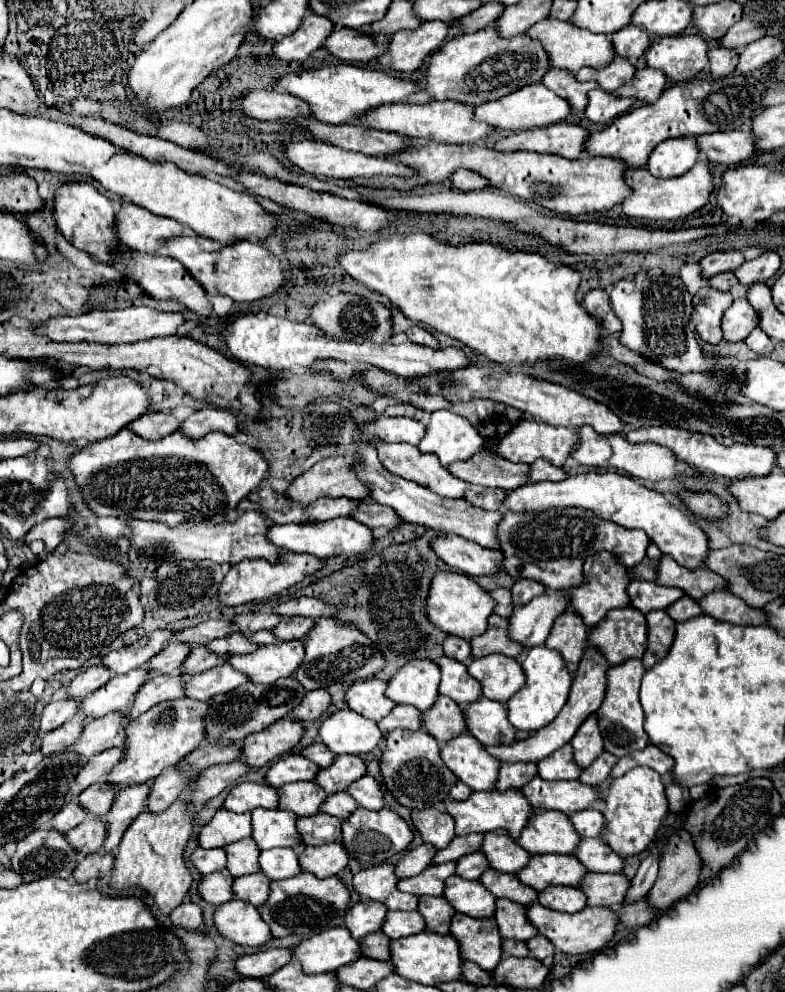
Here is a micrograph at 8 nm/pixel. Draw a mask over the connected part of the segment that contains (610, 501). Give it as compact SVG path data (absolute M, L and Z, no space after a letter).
M614 472L606 474L580 474L570 476L562 482L538 482L536 486L520 486L508 494L504 500L504 508L512 512L522 510L546 510L546 508L566 508L566 506L582 506L588 510L594 510L598 518L612 520L618 526L624 528L640 528L648 534L648 538L660 548L662 554L672 556L680 566L684 568L698 568L704 564L704 558L708 554L708 536L700 530L698 524L690 520L682 508L668 500L664 494L648 490L646 486L638 484L636 480L628 476L620 476Z

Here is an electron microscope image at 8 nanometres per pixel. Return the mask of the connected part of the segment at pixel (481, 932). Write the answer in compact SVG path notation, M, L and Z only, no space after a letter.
M454 914L450 934L458 942L462 960L474 962L486 972L492 972L502 960L502 938L496 932L494 918L468 918L464 914Z

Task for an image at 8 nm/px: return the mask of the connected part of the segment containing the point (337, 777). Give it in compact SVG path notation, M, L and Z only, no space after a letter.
M336 756L328 768L318 770L314 782L326 794L336 794L346 790L348 782L354 782L364 774L366 774L366 764L358 756Z

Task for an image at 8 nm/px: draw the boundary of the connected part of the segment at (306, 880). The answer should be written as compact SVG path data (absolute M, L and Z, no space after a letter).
M302 872L292 878L270 882L270 896L258 908L258 912L270 926L274 938L284 938L288 934L308 936L308 934L318 934L320 928L342 926L348 902L350 902L350 892L340 882L340 878L330 876L326 880L320 880L308 872Z

